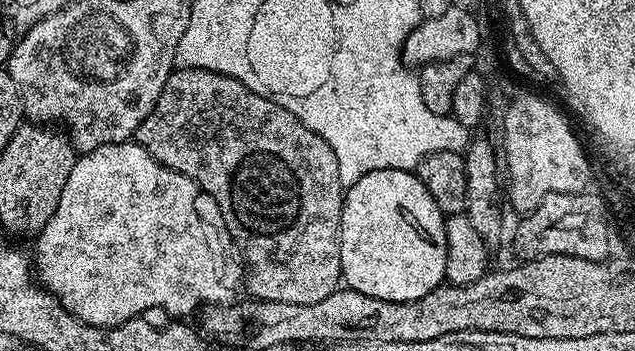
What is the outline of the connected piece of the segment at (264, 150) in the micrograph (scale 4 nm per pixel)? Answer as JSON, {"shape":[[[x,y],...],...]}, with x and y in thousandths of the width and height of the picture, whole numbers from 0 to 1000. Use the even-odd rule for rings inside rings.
{"shape":[[[282,191],[271,199],[269,217],[260,231],[260,254],[254,254],[254,276],[247,276],[247,299],[228,333],[225,353],[213,370],[211,405],[224,407],[225,422],[258,476],[282,487],[291,504],[307,513],[309,524],[321,547],[326,544],[339,564],[345,601],[351,610],[351,635],[376,670],[389,658],[383,681],[383,738],[389,746],[389,772],[395,786],[389,795],[389,818],[397,843],[417,858],[436,858],[455,869],[499,869],[499,858],[512,858],[535,815],[540,769],[537,766],[537,709],[534,707],[534,644],[537,641],[537,607],[540,604],[540,558],[543,536],[537,504],[531,493],[531,447],[524,447],[524,425],[493,368],[487,368],[472,339],[461,333],[455,311],[443,311],[430,288],[411,276],[394,259],[380,231],[373,231],[359,214],[335,208],[323,197],[298,197]]]}

